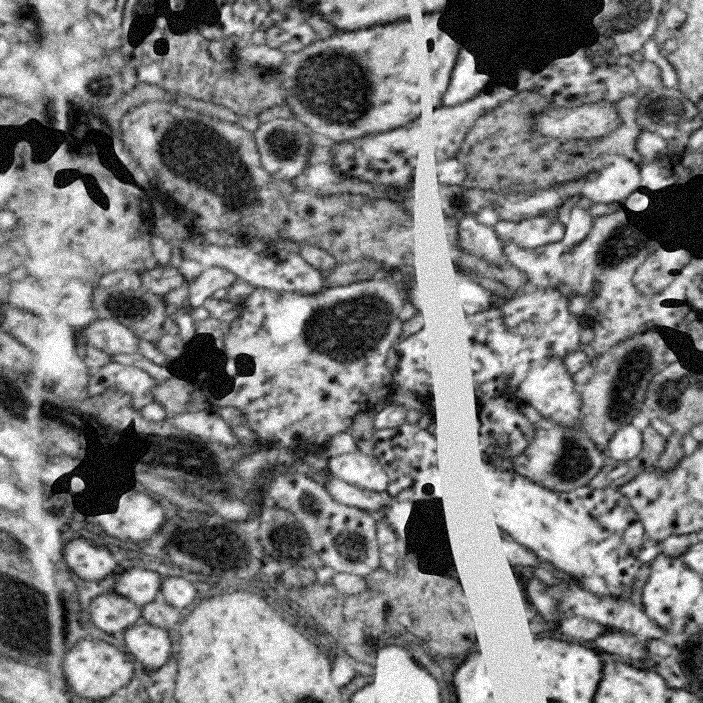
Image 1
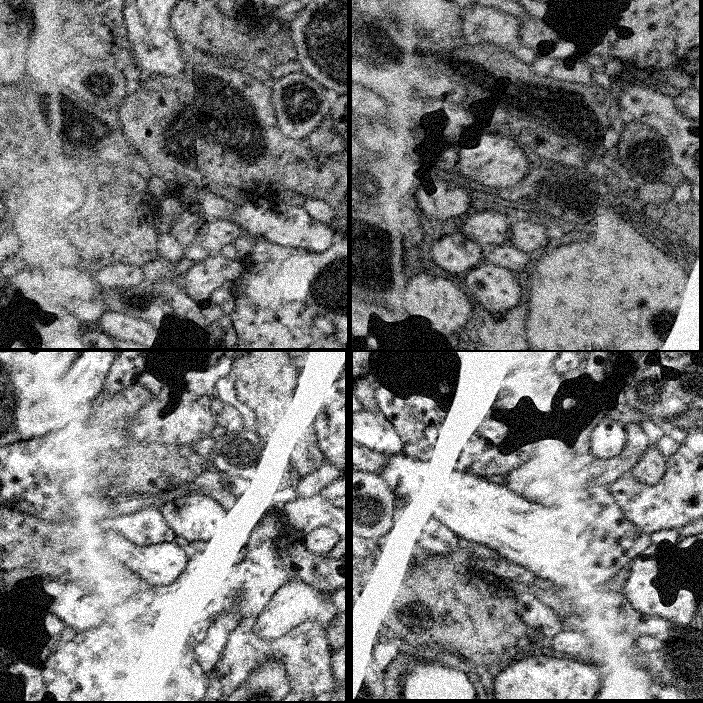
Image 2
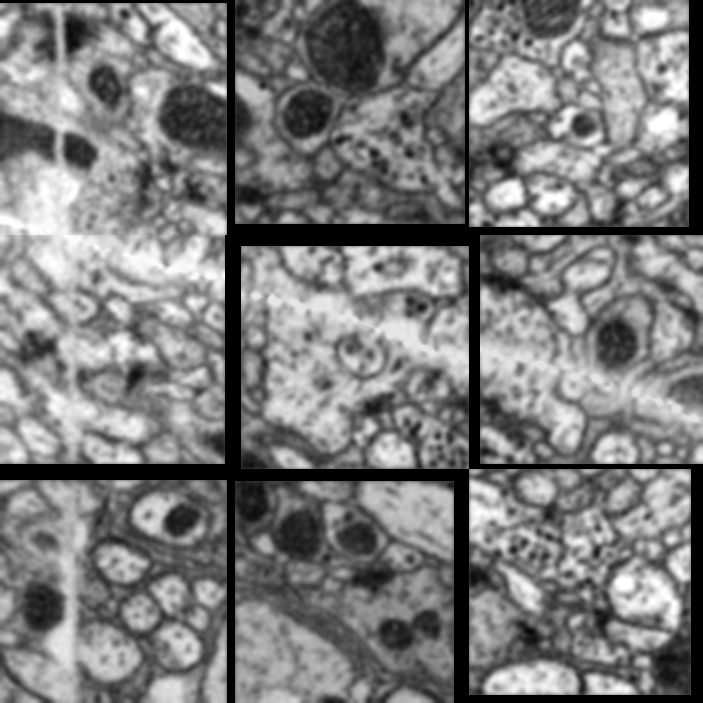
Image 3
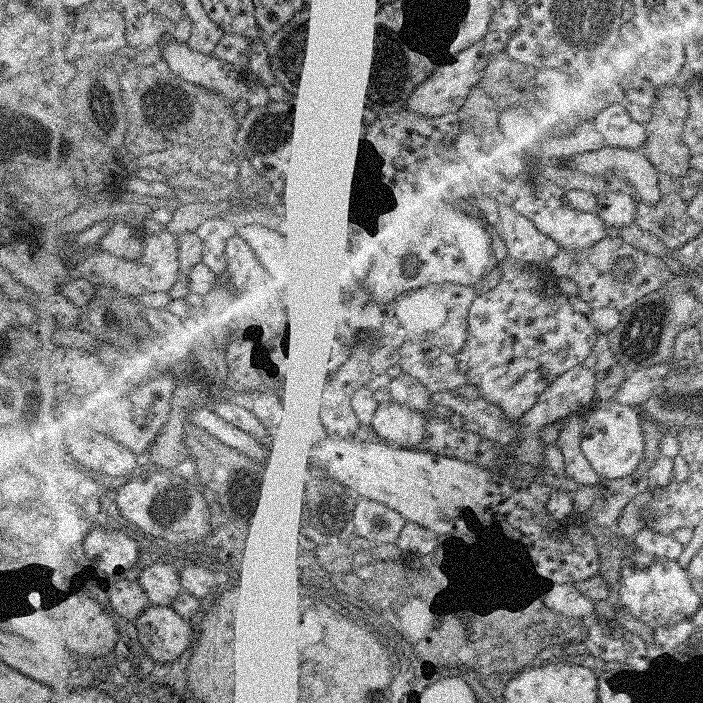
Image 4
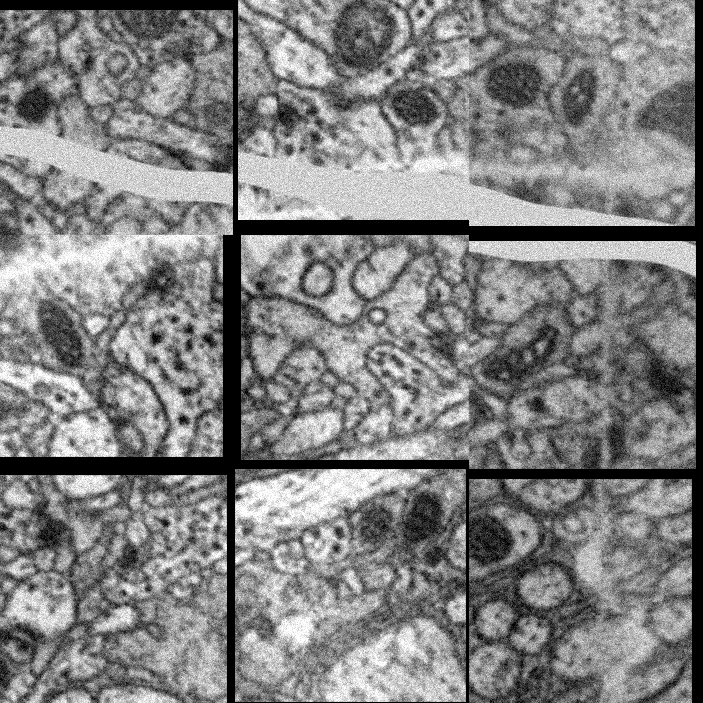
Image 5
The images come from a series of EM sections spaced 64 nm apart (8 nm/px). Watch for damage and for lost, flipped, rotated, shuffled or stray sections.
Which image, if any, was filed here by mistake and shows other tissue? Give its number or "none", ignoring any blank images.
none

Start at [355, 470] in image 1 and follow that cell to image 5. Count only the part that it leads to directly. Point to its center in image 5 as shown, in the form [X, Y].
[310, 430]

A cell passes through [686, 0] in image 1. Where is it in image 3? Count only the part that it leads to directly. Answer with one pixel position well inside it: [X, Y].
[624, 98]

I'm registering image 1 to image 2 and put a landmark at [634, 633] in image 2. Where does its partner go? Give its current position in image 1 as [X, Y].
[649, 637]

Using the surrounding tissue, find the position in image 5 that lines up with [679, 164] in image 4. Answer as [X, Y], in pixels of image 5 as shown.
[58, 188]

